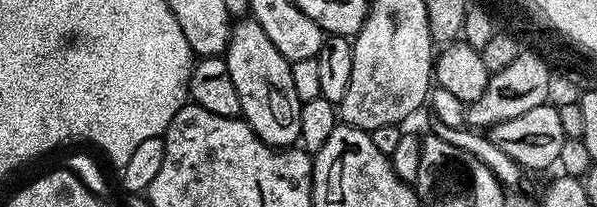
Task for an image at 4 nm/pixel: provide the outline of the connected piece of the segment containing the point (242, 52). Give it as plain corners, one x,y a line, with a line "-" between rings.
244,17
240,23
238,20
231,28
225,58
237,97
241,97
242,118
255,130
257,137
276,149
298,144
304,104
297,97
297,89
293,89
292,63
277,53
277,45
269,41
265,29
253,18

